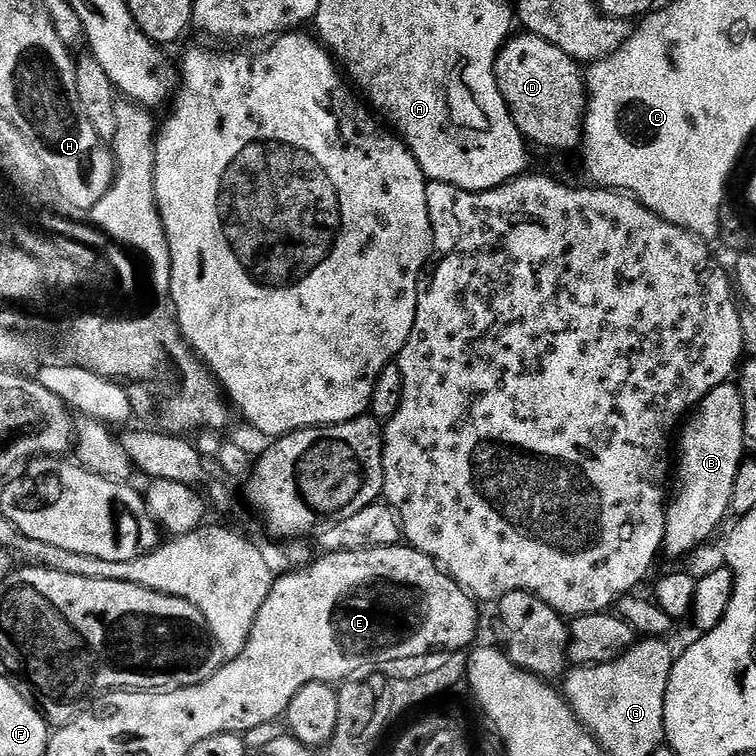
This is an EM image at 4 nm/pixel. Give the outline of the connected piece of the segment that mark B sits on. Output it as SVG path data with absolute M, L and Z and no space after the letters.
M729 382L710 390L679 429L678 447L674 452L674 483L666 504L668 513L662 547L665 557L690 555L719 530L724 519L729 519L734 478L745 459L742 394L735 383Z

